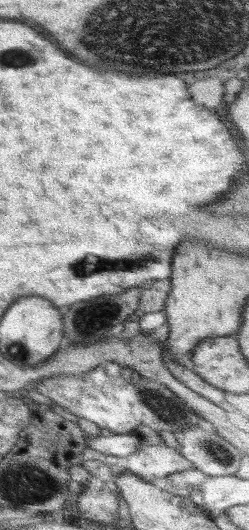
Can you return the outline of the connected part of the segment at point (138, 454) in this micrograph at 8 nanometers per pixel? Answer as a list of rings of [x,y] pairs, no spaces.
[[[165,444],[144,445],[127,456],[126,470],[149,483],[190,469],[194,469],[192,463],[188,462],[178,449]]]

